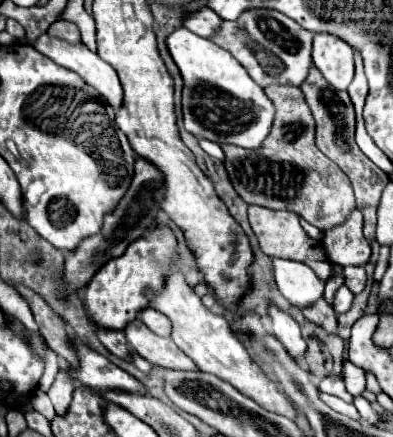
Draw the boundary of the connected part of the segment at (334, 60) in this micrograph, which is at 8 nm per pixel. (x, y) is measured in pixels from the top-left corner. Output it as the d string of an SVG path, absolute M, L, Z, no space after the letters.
M315 34L313 64L321 70L331 86L335 86L337 90L349 88L355 74L355 60L353 48L347 42L331 34Z

